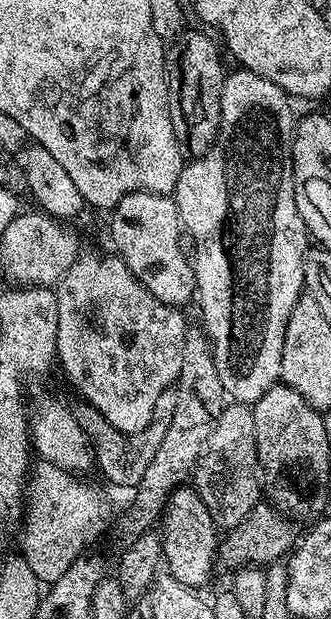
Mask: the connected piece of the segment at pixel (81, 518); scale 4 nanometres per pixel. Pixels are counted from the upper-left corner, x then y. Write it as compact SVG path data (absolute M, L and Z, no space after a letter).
M38 460L32 468L27 483L19 553L42 584L50 585L59 579L88 548L87 543L93 542L105 527L103 493L97 484L85 485L82 481L76 474L47 461Z

